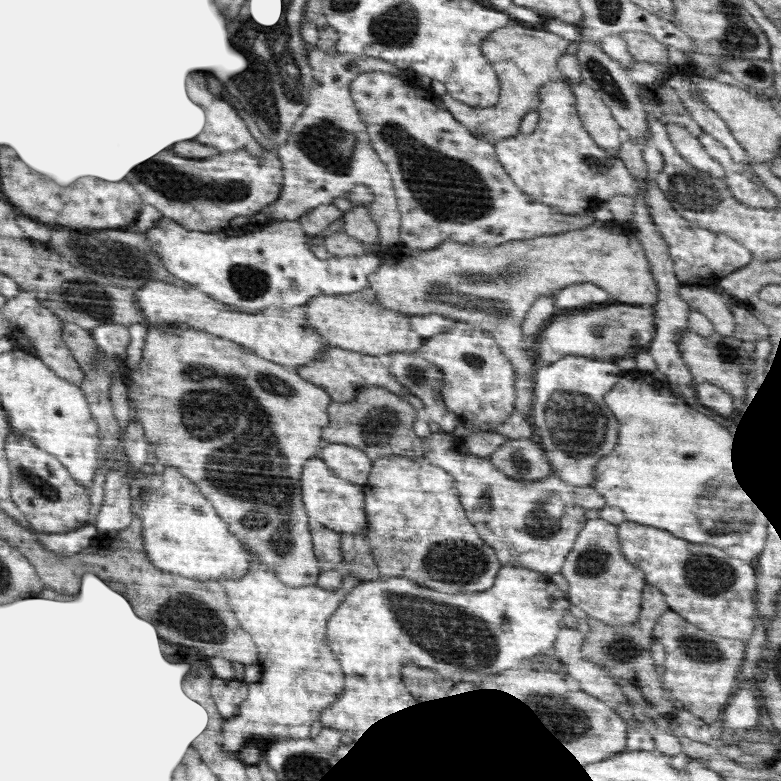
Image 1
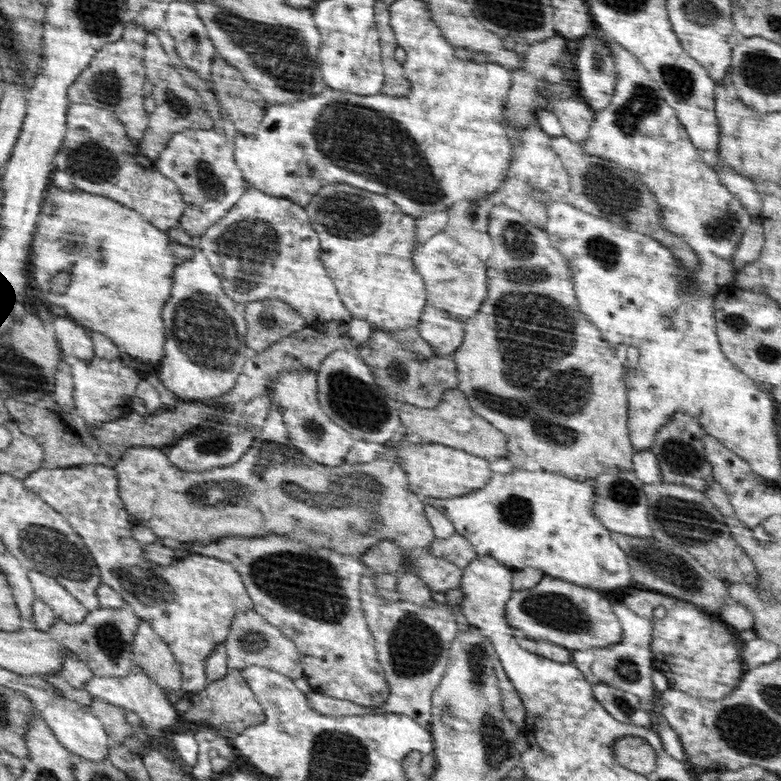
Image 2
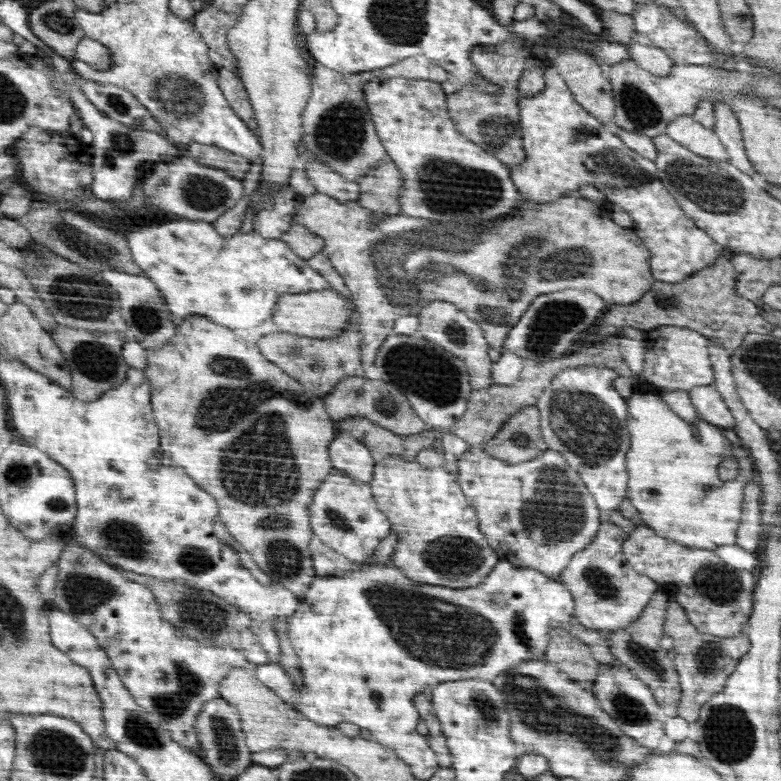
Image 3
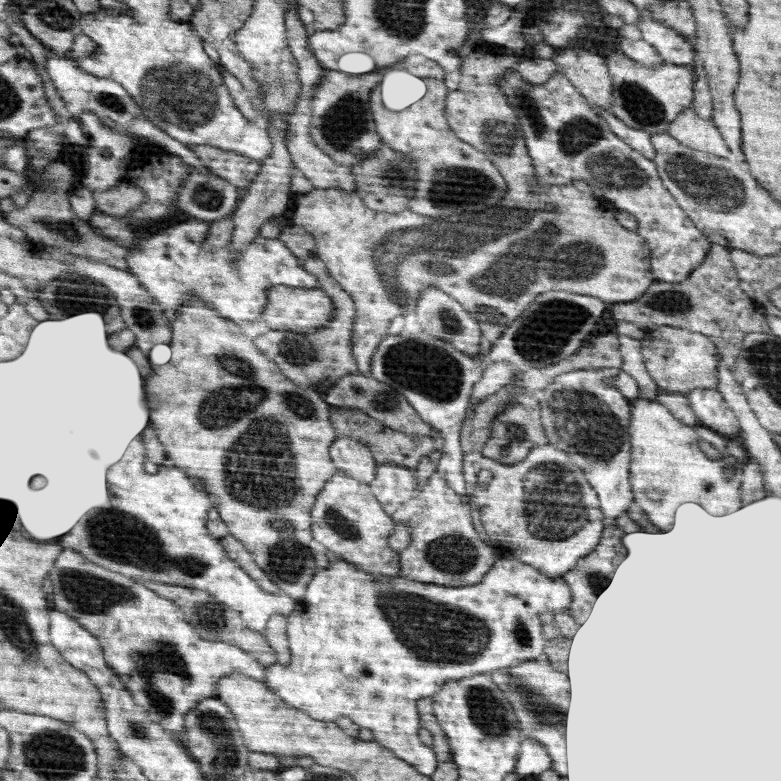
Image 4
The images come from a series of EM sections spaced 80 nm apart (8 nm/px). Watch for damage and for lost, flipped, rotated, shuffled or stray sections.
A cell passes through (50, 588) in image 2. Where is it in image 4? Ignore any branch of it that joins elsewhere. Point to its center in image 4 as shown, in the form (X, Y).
(700, 134)

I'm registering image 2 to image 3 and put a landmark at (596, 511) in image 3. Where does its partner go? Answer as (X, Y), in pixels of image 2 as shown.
(201, 246)

